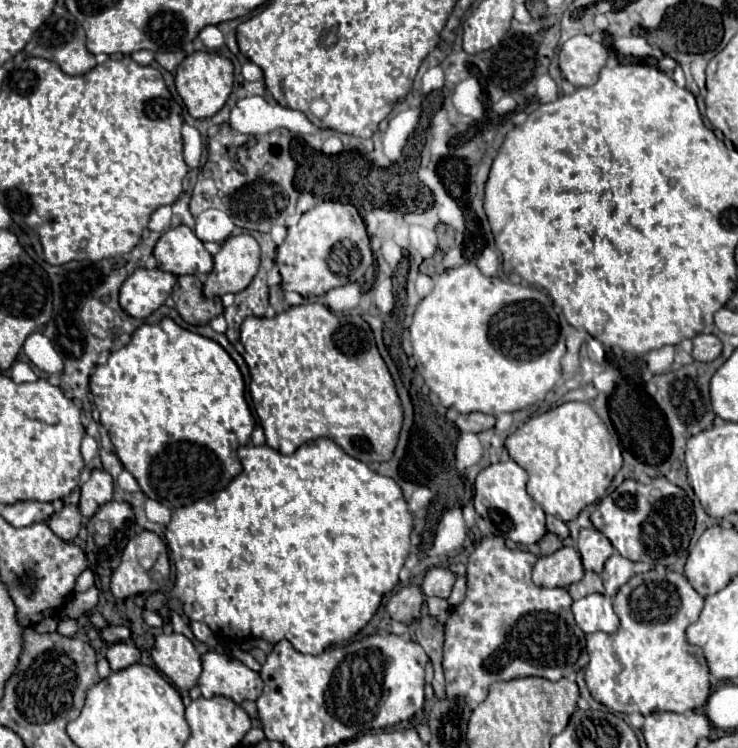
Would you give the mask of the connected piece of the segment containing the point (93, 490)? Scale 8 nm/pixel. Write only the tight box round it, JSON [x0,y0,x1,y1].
[80,470,114,518]

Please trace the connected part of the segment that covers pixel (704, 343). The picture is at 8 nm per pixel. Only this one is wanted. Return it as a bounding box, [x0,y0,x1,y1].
[692,334,722,362]

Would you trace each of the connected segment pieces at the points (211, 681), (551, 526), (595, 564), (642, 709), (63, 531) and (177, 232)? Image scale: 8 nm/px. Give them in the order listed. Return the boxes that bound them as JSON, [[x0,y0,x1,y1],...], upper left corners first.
[[198,652,262,704],[546,516,568,540],[578,528,614,574],[584,570,710,714],[48,504,82,540],[154,226,212,274]]

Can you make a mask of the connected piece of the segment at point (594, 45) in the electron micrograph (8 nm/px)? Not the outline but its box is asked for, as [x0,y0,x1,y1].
[558,34,609,86]

